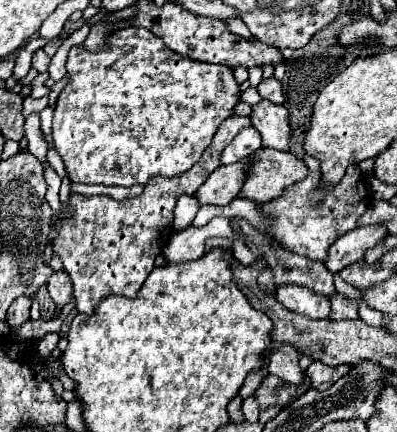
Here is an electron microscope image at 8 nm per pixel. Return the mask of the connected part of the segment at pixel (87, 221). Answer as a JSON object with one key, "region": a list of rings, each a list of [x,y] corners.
{"region":[[[248,116],[226,118],[226,122],[222,122],[218,132],[214,134],[214,140],[212,140],[210,148],[204,150],[202,158],[186,174],[180,174],[180,176],[174,176],[174,178],[156,176],[144,186],[144,192],[140,196],[136,196],[136,198],[118,202],[114,198],[108,198],[108,196],[90,196],[90,198],[86,198],[86,196],[74,194],[74,192],[70,194],[68,208],[72,210],[72,214],[66,214],[66,208],[60,206],[60,210],[62,210],[62,226],[60,226],[58,234],[52,240],[52,254],[62,260],[62,270],[70,276],[70,280],[74,284],[74,298],[76,298],[76,310],[78,312],[84,312],[84,314],[94,312],[94,306],[98,302],[102,302],[102,298],[106,298],[110,294],[120,294],[120,296],[126,296],[126,298],[134,298],[138,294],[138,290],[142,288],[146,276],[154,268],[154,258],[162,252],[164,244],[172,236],[174,204],[176,204],[178,196],[194,194],[206,182],[206,178],[220,166],[222,150],[230,144],[230,140],[238,134],[238,130],[242,130],[246,126],[250,126],[250,118]]]}

